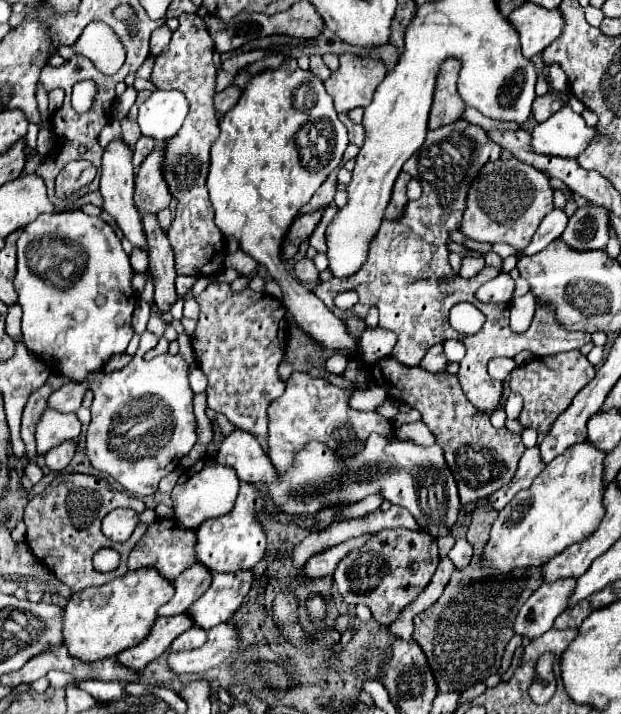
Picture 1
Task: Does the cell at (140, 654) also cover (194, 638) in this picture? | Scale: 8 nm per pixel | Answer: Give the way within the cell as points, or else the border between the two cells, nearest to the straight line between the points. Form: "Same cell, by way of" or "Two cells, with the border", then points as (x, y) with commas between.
Two cells, with the border (170, 649), (171, 643), (192, 626)

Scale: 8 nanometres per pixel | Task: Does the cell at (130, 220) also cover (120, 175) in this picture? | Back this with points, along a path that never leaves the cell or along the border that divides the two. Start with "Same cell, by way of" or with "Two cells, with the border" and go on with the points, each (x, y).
Same cell, by way of (126, 203), (123, 189)

